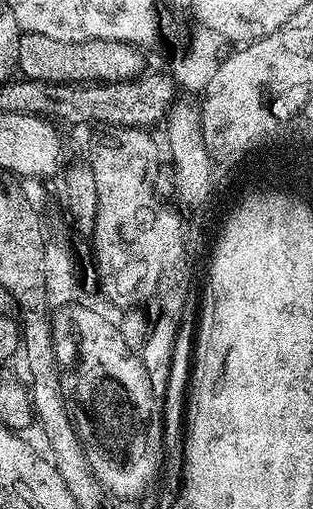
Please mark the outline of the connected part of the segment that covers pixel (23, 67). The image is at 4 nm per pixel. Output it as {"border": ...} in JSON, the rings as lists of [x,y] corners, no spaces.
{"border":[[[23,33],[19,39],[18,72],[28,81],[48,81],[58,85],[75,83],[110,83],[112,81],[134,81],[144,76],[143,57],[138,48],[128,41],[58,41],[49,35]]]}

